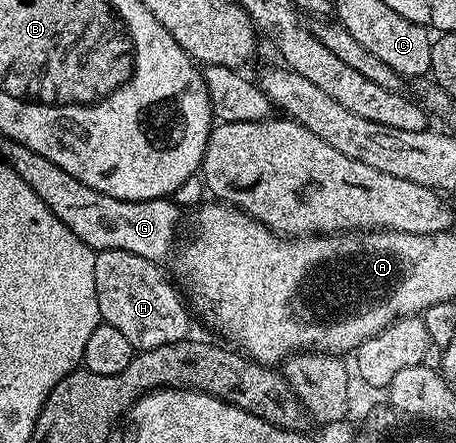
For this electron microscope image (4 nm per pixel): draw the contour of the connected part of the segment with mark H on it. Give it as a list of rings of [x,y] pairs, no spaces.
[[[103,249],[97,253],[97,312],[100,320],[116,327],[137,351],[167,347],[168,344],[187,341],[191,337],[189,321],[185,318],[186,306],[183,301],[181,306],[176,287],[169,282],[168,275],[161,268],[158,262],[143,259],[143,255],[135,255],[131,251]]]

